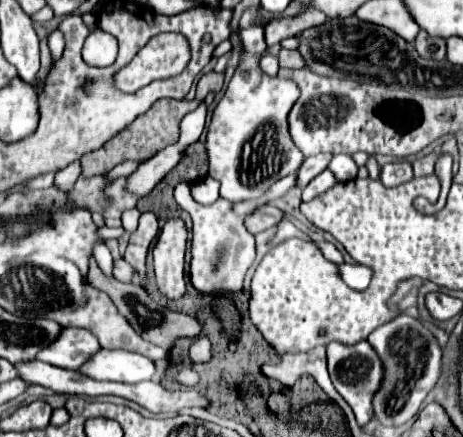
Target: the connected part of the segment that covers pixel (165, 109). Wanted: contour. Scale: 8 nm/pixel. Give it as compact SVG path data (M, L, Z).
M158 99L150 107L150 111L146 111L138 119L134 119L128 127L124 127L120 133L116 133L106 145L102 145L96 151L86 153L82 157L82 173L84 175L102 175L126 159L150 159L150 157L154 157L154 153L158 153L160 149L164 149L166 145L170 145L178 139L180 119L192 109L196 109L196 105L182 107L182 99L180 101L178 99Z

